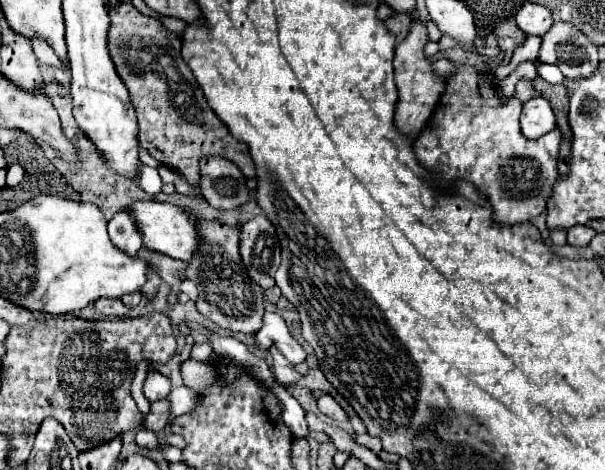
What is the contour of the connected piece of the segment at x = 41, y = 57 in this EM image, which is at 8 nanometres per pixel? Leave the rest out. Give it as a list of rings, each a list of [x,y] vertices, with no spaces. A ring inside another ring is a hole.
[[[33,40],[31,46],[33,46],[33,52],[41,64],[49,64],[49,66],[59,68],[59,70],[65,70],[69,66],[67,62],[59,62],[59,56],[55,54],[55,50],[51,50],[51,46],[45,44],[43,40]]]

